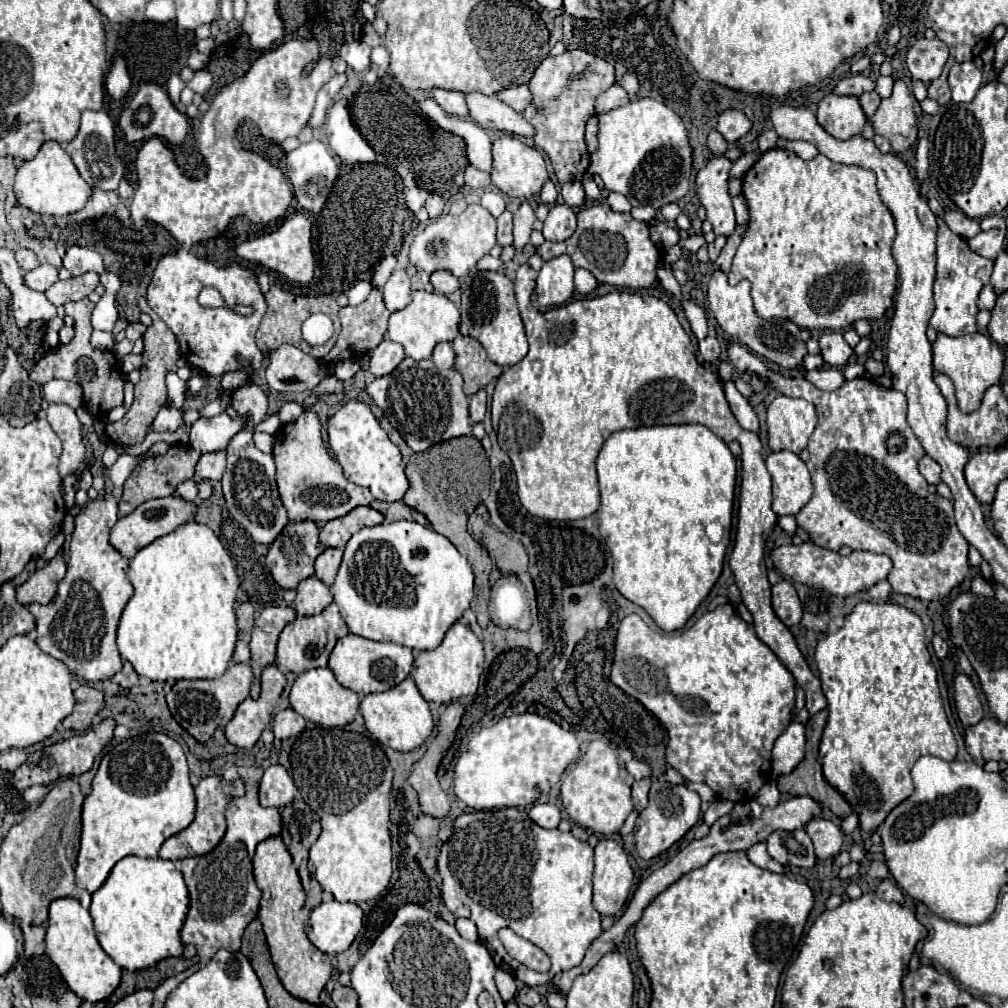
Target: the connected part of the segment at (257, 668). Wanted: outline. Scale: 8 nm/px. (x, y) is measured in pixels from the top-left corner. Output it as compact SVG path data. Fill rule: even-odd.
M269 606L255 620L251 634L251 668L255 678L259 678L265 666L275 664L277 656L277 638L281 630L295 620L295 610L289 606Z

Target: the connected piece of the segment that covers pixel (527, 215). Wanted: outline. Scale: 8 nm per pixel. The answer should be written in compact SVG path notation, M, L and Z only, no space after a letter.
M525 200L515 212L513 212L513 236L515 248L523 248L525 244L529 244L529 236L533 230L533 222L535 222L535 212L531 208L531 204Z

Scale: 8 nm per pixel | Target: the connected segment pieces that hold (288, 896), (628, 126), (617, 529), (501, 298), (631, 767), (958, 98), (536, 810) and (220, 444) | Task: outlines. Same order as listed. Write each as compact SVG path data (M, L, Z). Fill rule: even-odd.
M279 836L263 840L257 846L252 866L255 882L259 890L263 892L259 920L263 924L263 932L267 936L267 944L269 944L279 980L291 996L319 1006L319 994L323 986L327 984L327 980L331 978L331 970L333 970L331 956L315 948L307 937L304 925L307 924L310 910L305 906L306 892L303 892L301 888L297 868L293 866L291 854L283 846L283 840Z
M633 98L627 106L599 116L599 148L591 154L589 172L599 176L609 192L623 194L631 206L653 206L677 202L689 190L691 146L683 120L663 102Z
M701 424L621 430L603 444L597 456L597 474L601 490L599 532L615 562L613 582L617 590L641 606L661 630L673 632L683 628L721 576L726 559L737 476L731 450Z
M479 270L475 276L469 274L461 280L461 322L469 326L469 336L479 340L491 362L499 366L513 366L527 356L529 344L525 328L517 310L513 280L503 272Z
M631 760L631 762L627 764L627 770L633 774L635 780L641 780L641 778L651 776L651 768L649 768L645 762L641 762L641 760Z
M973 62L955 64L949 72L949 86L953 102L971 102L981 86L981 72Z
M533 804L529 816L541 828L557 828L561 822L561 810L555 804Z
M229 414L199 418L189 430L189 444L201 454L225 450L227 442L241 430L243 422L247 422L245 416L229 418Z

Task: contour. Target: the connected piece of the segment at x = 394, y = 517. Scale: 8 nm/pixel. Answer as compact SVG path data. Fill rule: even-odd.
M375 500L371 506L373 506L375 510L379 510L379 512L385 516L387 522L415 520L415 522L419 522L419 524L423 524L423 526L429 526L429 520L427 520L423 514L419 514L417 510L405 506L403 502L379 502L379 500Z

